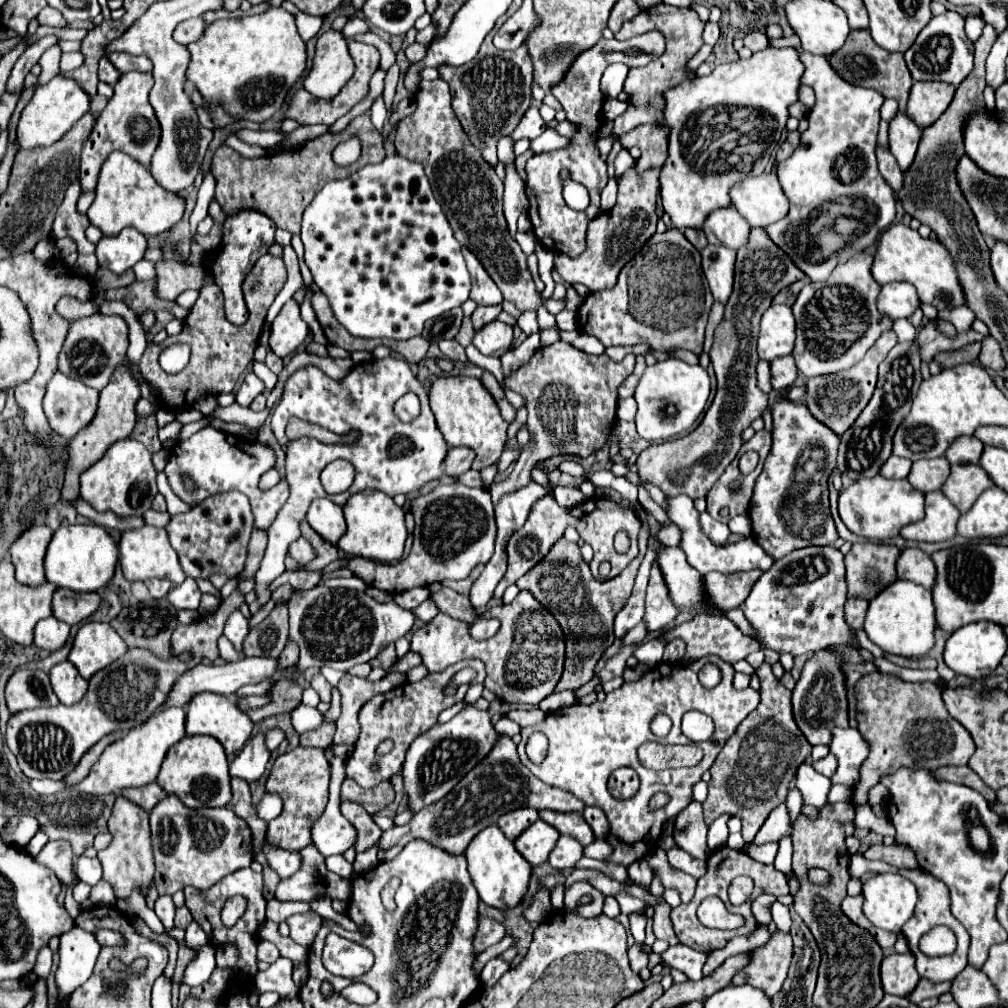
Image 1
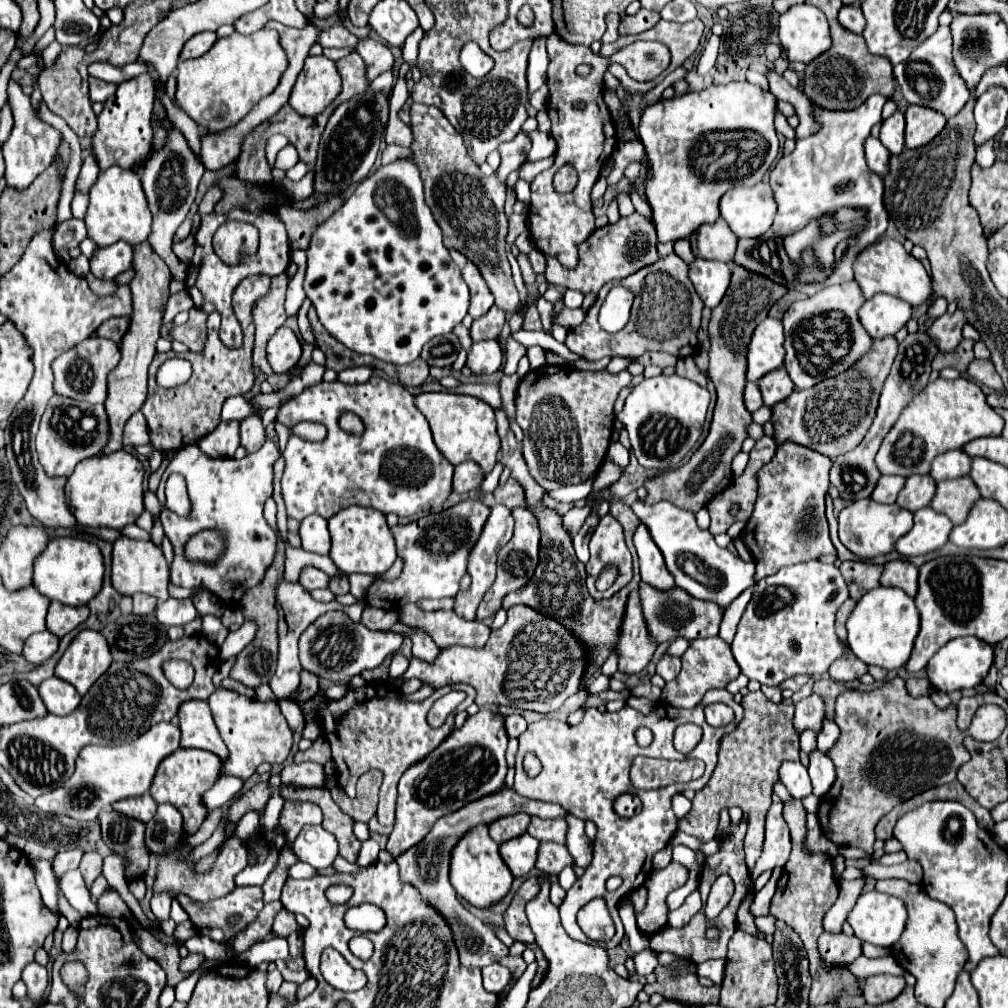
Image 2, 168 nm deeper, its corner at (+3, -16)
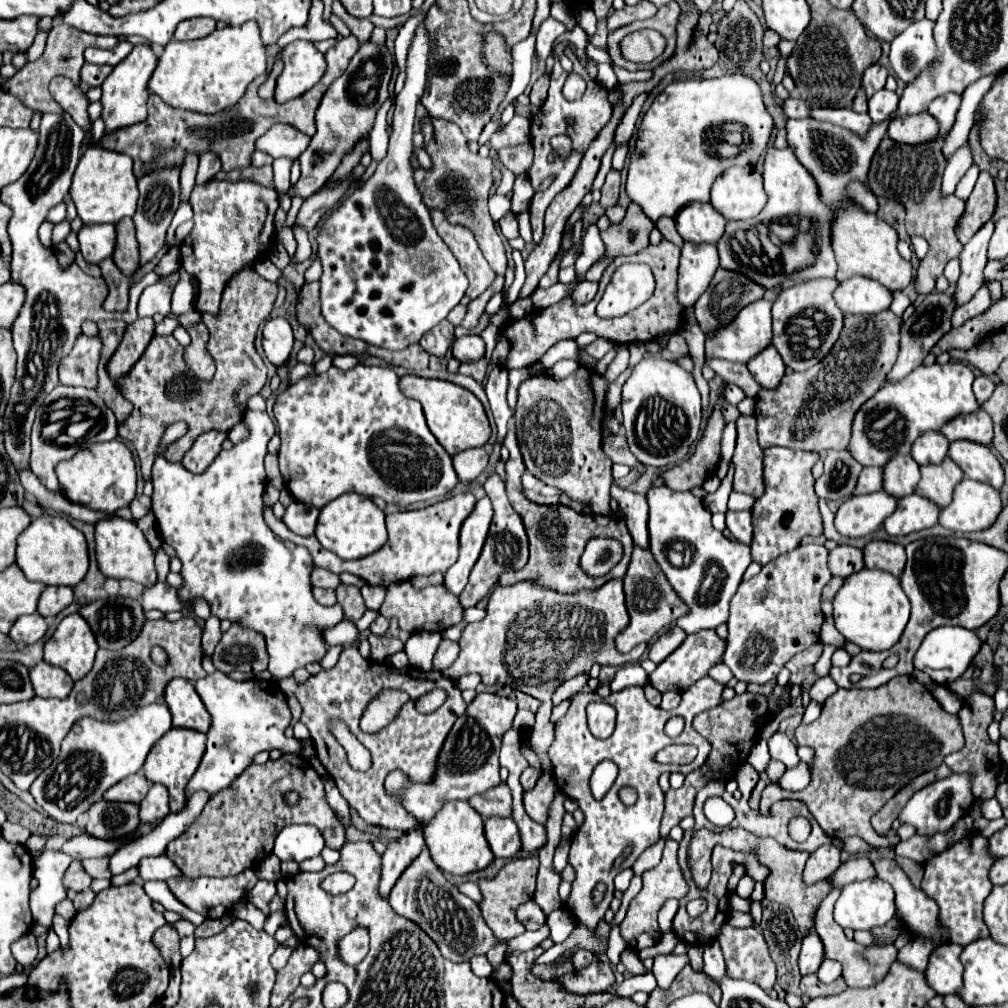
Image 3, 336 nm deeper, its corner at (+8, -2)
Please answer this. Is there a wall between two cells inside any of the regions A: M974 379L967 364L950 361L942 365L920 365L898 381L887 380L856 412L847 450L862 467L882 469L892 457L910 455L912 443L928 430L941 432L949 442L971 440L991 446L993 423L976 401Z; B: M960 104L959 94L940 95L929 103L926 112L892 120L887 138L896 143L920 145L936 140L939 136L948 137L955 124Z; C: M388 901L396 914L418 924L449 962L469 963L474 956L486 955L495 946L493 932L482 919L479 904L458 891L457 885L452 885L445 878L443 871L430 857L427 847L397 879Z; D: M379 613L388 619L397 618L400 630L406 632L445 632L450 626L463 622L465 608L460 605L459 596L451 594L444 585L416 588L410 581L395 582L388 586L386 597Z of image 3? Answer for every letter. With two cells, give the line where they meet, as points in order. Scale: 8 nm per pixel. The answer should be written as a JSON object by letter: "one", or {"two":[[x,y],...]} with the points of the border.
{"A":{"two":[[980,409],[978,408],[967,414],[957,414],[950,418],[939,431]]},"B":{"two":[[927,110],[937,122],[940,135]]},"C":"one","D":"one"}

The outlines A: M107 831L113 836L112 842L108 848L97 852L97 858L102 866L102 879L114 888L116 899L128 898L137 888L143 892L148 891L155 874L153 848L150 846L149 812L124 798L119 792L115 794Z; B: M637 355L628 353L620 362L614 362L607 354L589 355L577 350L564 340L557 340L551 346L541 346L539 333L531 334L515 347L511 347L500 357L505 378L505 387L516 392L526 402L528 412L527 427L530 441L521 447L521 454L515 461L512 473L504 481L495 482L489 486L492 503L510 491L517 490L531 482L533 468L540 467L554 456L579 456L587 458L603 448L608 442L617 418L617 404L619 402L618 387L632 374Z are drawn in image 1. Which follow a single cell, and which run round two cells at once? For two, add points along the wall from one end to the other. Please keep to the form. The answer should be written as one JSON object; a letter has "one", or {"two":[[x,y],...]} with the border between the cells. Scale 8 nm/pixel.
{"A":"one","B":{"two":[[541,347],[523,364],[506,377]]}}

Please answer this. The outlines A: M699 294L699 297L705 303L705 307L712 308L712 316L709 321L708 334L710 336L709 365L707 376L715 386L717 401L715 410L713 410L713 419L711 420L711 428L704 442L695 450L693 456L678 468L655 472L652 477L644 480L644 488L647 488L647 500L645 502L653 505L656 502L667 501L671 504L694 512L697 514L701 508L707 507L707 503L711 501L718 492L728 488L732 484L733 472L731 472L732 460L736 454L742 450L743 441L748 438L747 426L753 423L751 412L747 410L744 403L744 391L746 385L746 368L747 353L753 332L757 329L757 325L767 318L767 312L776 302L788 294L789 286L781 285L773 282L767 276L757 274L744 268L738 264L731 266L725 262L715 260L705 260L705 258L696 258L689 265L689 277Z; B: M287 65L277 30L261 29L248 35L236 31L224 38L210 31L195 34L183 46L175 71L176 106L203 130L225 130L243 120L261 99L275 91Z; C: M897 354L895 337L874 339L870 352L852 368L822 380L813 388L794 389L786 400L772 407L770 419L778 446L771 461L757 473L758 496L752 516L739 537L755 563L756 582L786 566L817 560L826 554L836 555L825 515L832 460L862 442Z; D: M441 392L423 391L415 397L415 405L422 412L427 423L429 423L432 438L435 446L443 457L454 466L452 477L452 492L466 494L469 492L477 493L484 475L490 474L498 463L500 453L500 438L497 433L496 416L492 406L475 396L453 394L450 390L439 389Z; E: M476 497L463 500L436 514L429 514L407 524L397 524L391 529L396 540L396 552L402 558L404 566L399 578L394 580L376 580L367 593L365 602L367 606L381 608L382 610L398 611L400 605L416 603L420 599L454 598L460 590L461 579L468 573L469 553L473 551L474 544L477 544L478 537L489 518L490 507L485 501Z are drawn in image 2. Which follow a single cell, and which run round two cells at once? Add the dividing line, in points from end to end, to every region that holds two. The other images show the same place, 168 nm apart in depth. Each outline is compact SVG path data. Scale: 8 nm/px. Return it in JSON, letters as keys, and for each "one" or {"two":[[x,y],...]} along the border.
{"A":{"two":[[731,266],[729,283],[724,295],[712,309]]},"B":{"two":[[218,38],[201,55],[179,60]]},"C":{"two":[[778,443],[786,441],[796,442],[819,451],[831,460]]},"D":{"two":[[454,467],[461,461],[471,460],[479,466],[483,475]]},"E":"one"}

